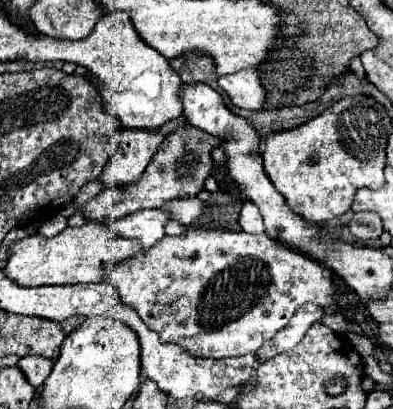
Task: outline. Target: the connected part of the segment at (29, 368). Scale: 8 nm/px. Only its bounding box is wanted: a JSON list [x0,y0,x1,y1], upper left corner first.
[18,357,52,387]

